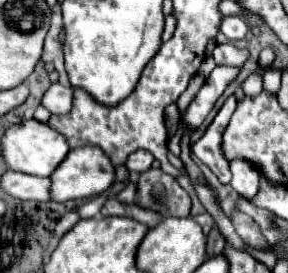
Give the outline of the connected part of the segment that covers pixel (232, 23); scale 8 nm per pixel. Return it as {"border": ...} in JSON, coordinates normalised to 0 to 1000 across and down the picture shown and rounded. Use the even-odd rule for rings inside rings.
{"border":[[[788,59],[788,66],[774,66],[774,81],[767,81],[767,117],[795,139],[795,147],[844,147],[851,139],[851,125],[858,125],[858,88],[837,73],[837,66],[823,66],[823,59]]]}

